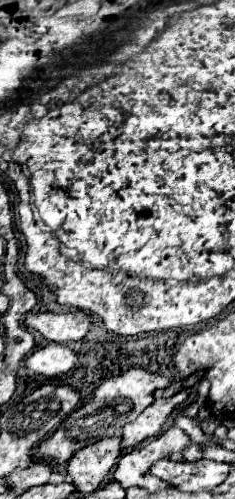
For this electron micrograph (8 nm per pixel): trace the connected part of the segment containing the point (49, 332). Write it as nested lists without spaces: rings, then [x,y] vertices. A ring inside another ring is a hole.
[[[84,311],[34,313],[34,315],[28,315],[24,323],[40,331],[48,341],[54,341],[54,343],[80,341],[90,329],[90,319]]]

